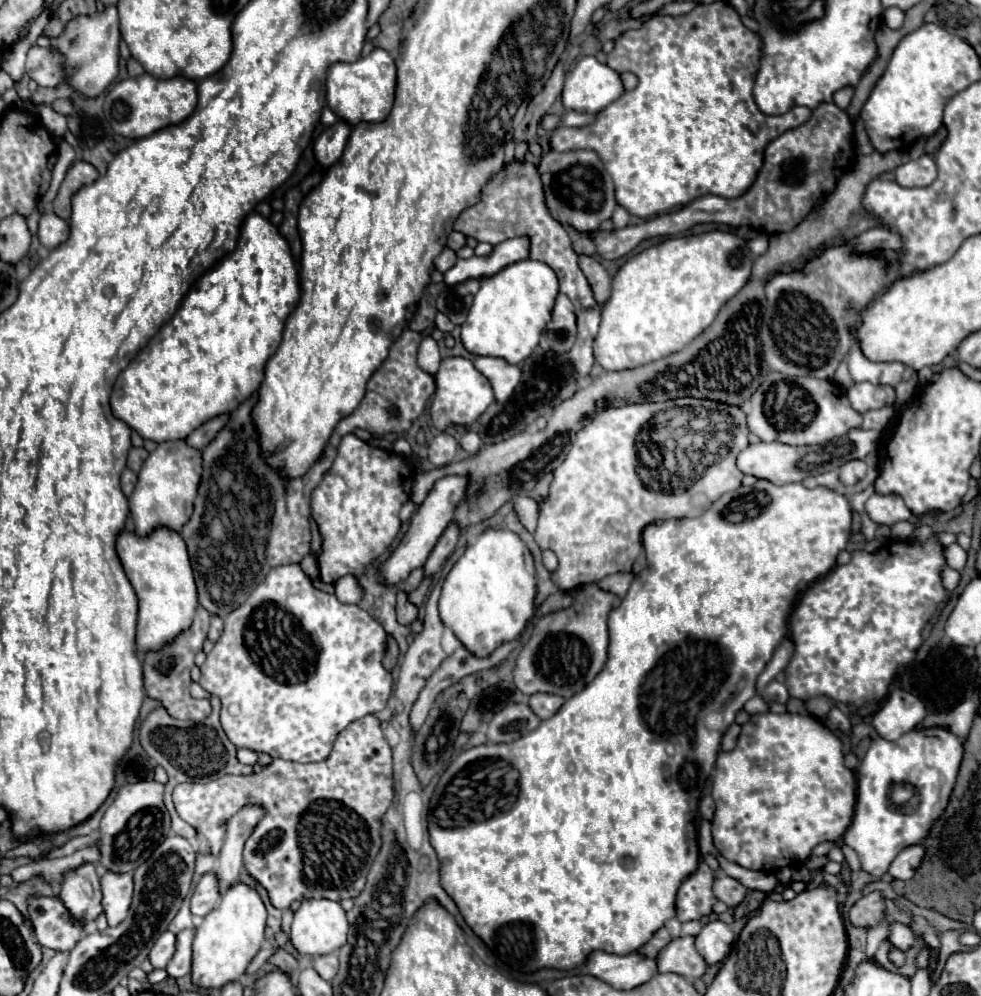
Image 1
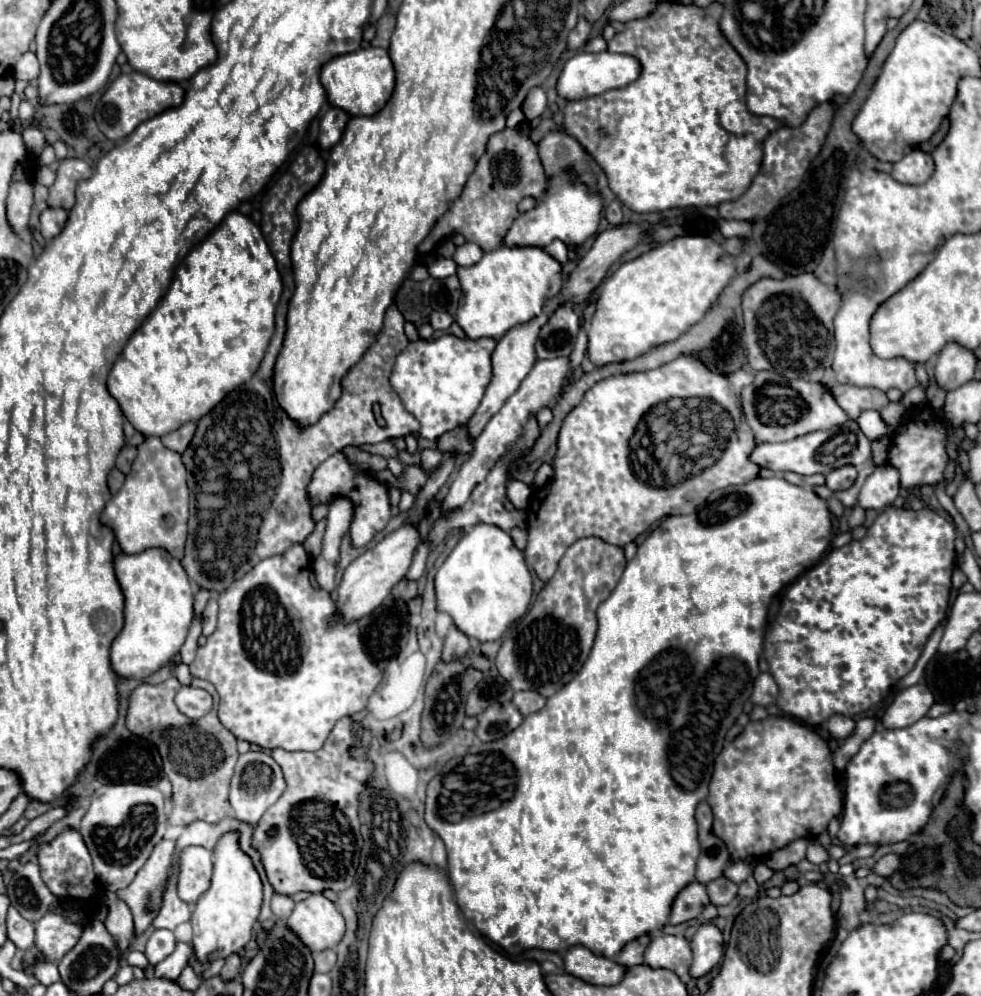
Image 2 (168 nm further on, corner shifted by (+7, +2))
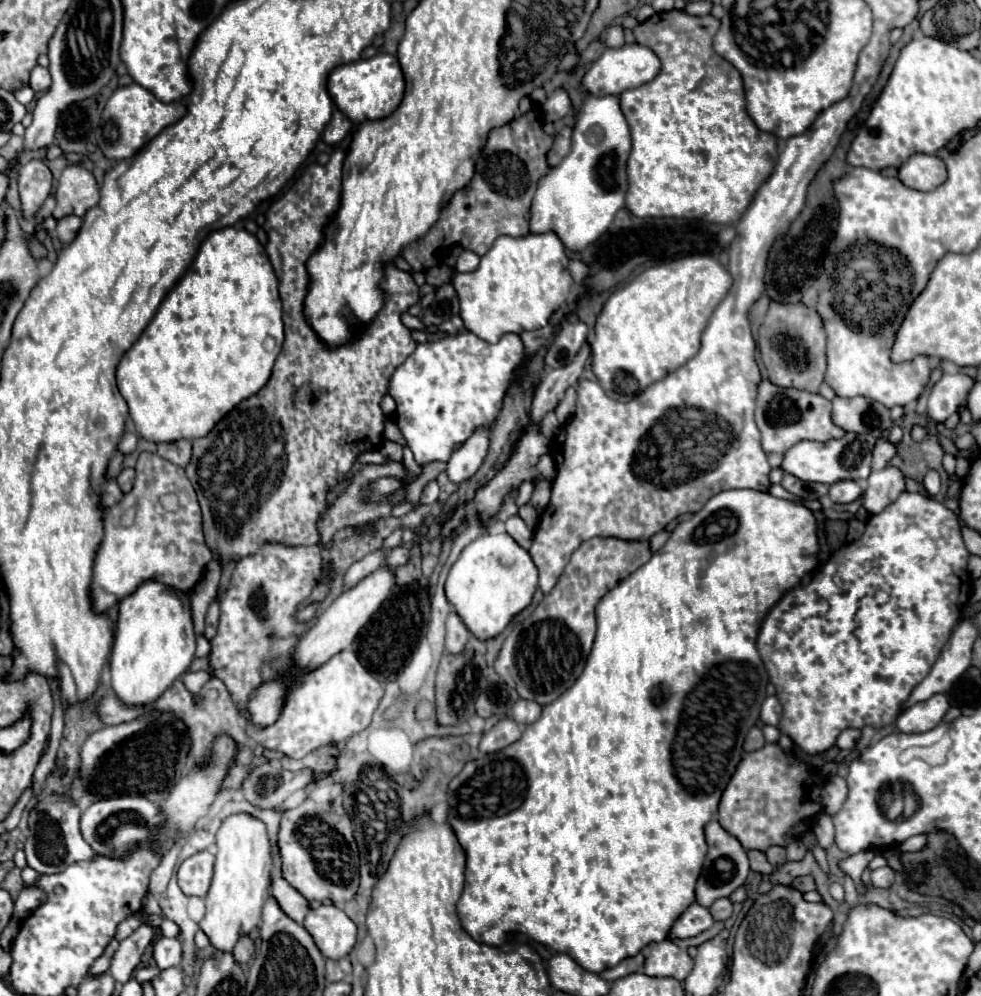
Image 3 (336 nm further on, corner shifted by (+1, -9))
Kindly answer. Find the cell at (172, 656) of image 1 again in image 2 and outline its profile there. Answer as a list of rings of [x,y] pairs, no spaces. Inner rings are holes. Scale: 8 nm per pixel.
[[[183,686],[175,696],[175,706],[187,718],[203,718],[211,710],[211,694],[193,686]]]

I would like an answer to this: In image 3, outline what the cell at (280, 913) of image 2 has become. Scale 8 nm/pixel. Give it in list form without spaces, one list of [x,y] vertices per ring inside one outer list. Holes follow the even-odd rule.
[[[273,847],[273,881],[271,881],[271,895],[279,901],[281,909],[293,921],[303,923],[305,915],[309,913],[309,901],[281,877],[281,855],[279,855],[279,849],[277,847]]]

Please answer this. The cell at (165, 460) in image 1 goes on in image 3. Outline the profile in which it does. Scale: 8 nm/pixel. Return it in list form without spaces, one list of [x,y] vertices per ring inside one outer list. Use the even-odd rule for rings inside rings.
[[[141,453],[135,471],[137,477],[133,489],[123,495],[115,507],[103,509],[105,535],[95,555],[89,587],[91,607],[95,613],[107,613],[145,581],[159,581],[177,591],[189,593],[203,577],[205,565],[213,559],[213,551],[205,547],[201,507],[185,469],[157,453]],[[165,495],[177,497],[179,507],[175,511],[167,511],[161,505],[161,497]]]

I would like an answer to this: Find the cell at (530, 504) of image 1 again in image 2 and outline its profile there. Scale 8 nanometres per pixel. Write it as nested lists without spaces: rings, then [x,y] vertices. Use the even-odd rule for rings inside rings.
[[[511,480],[507,484],[507,498],[511,500],[511,504],[517,508],[517,510],[525,510],[527,504],[529,504],[529,496],[531,496],[531,488],[523,482],[517,482],[517,480]]]

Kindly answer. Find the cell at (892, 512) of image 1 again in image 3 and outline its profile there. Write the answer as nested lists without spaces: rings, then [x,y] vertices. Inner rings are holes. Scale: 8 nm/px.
[[[885,465],[883,469],[873,469],[871,475],[867,477],[867,489],[863,493],[863,507],[871,515],[881,513],[903,491],[905,491],[905,477],[897,467]]]

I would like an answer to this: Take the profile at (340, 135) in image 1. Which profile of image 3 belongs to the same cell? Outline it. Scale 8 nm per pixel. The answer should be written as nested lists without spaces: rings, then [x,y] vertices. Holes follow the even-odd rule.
[[[335,109],[331,121],[327,123],[327,127],[323,131],[323,141],[329,145],[337,145],[349,133],[349,129],[351,129],[351,121],[339,109]]]

